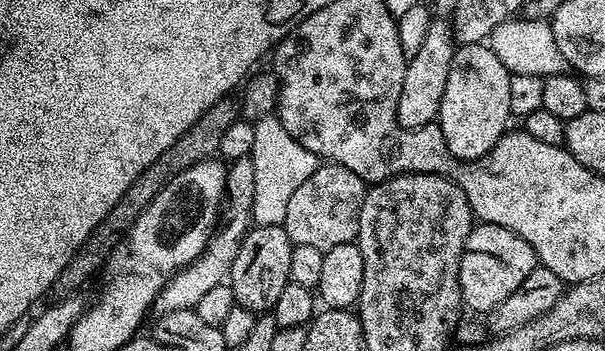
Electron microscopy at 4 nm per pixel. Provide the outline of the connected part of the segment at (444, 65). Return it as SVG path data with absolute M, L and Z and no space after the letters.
M433 19L429 23L429 32L417 55L409 58L405 71L405 83L402 84L400 99L397 102L397 119L405 129L419 129L434 122L439 115L441 99L445 95L445 83L453 67L453 55L457 48L450 20Z

